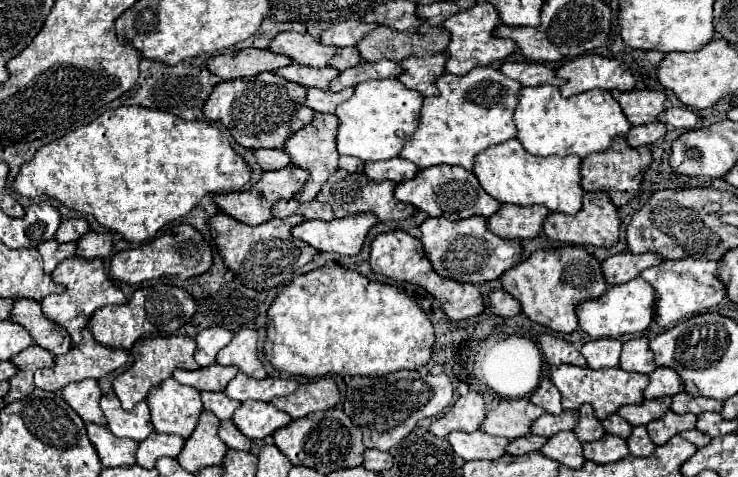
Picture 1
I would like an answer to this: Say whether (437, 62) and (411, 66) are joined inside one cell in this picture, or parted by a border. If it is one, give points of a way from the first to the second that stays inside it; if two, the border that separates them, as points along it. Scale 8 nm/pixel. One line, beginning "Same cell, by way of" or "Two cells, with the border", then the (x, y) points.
Same cell, by way of (424, 63)

